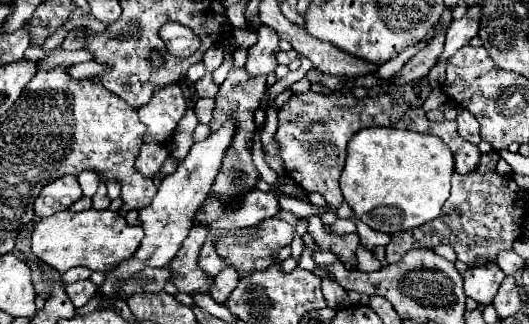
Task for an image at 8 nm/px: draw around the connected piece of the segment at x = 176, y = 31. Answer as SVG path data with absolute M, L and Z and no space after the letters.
M164 23L160 27L160 39L166 41L166 51L174 57L188 57L200 47L198 35L192 29L176 23Z

